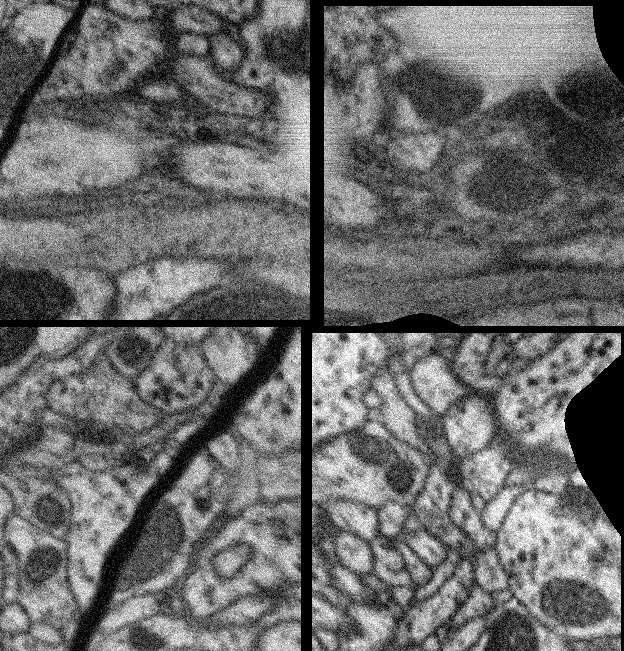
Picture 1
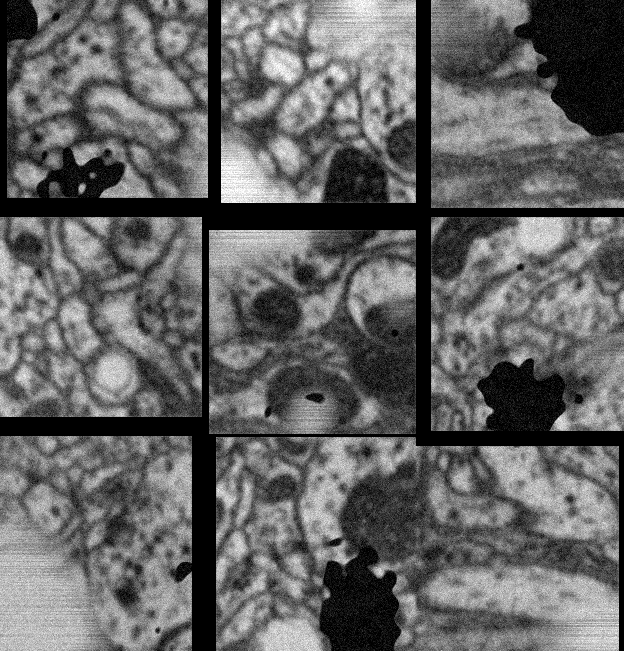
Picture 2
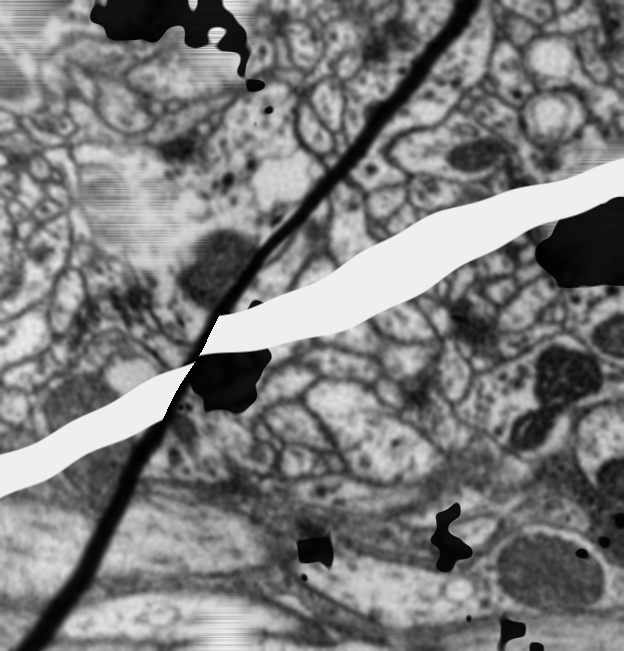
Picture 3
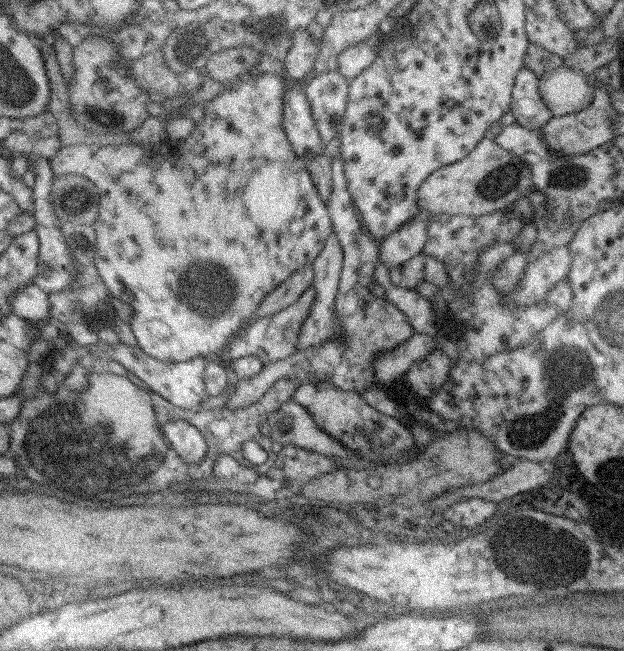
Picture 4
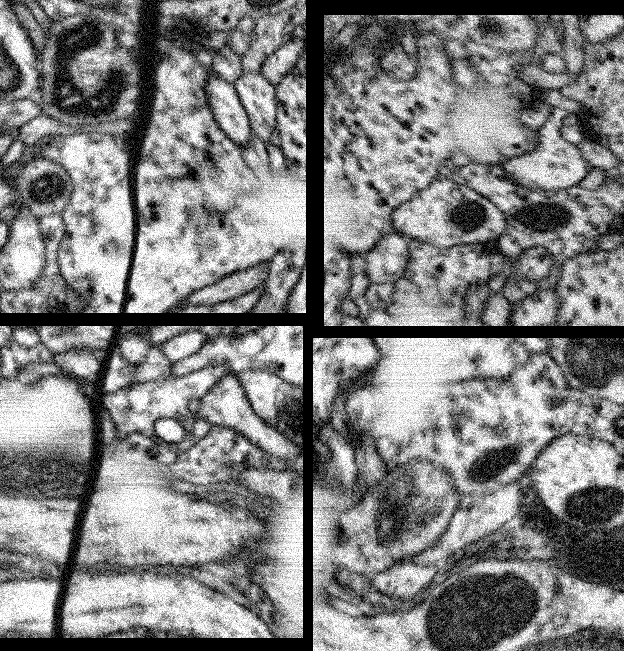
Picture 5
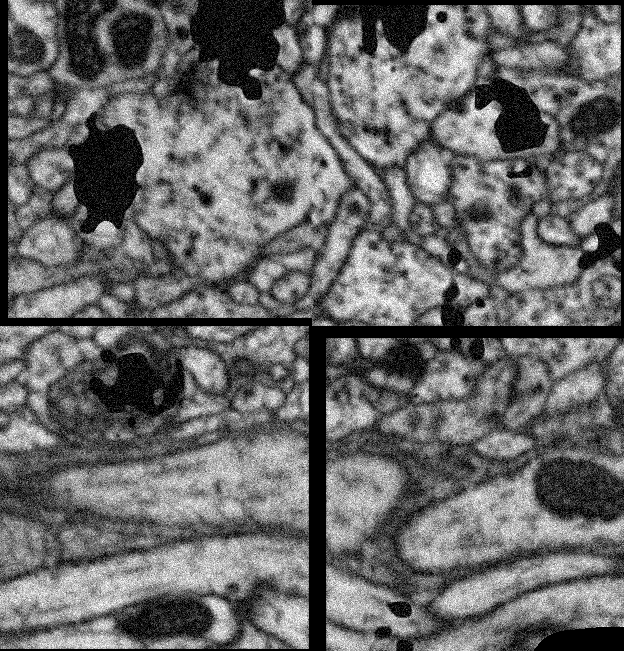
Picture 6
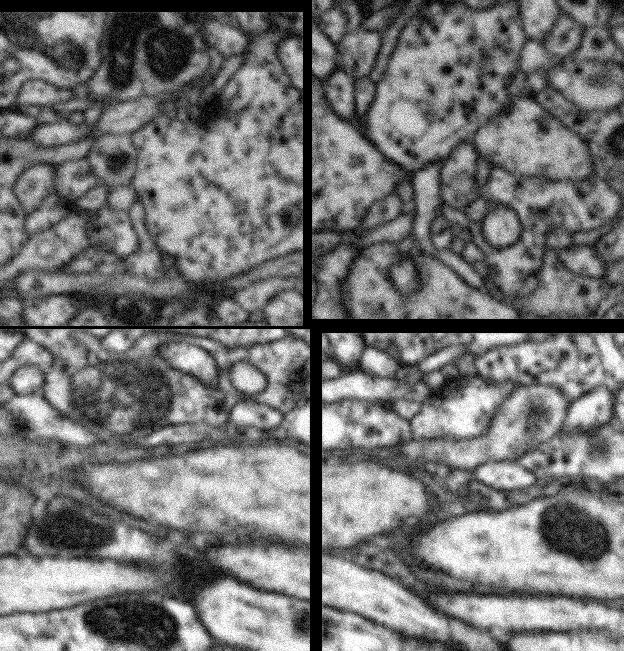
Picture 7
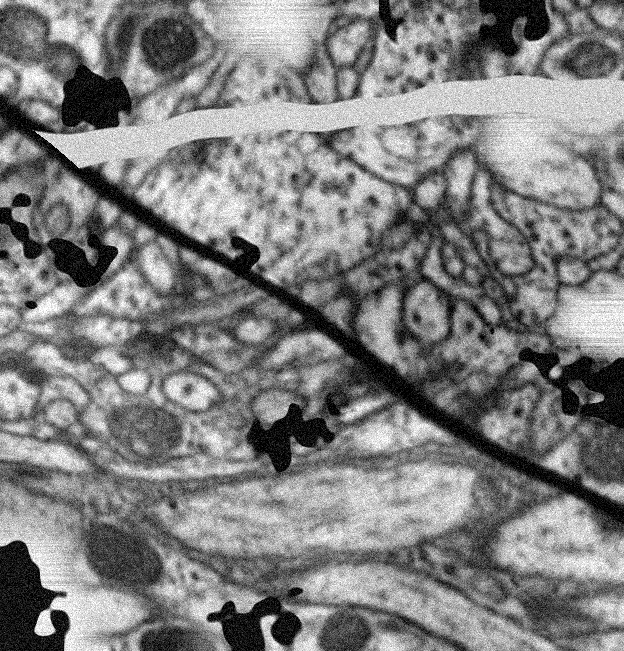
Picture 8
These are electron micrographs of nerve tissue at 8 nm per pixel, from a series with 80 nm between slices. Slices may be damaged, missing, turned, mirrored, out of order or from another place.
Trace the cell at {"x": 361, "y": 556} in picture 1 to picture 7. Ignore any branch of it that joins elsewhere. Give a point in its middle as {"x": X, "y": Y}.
{"x": 459, "y": 187}

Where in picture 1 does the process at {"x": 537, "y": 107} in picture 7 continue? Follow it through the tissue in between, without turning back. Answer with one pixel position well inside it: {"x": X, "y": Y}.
{"x": 374, "y": 466}

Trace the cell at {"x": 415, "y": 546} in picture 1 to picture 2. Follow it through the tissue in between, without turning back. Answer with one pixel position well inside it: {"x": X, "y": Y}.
{"x": 280, "y": 64}

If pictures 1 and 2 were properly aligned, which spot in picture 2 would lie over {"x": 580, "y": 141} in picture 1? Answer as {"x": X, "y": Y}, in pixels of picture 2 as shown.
{"x": 381, "y": 364}

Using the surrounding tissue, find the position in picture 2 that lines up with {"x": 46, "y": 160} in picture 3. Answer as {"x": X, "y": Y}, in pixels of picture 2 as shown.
{"x": 447, "y": 401}

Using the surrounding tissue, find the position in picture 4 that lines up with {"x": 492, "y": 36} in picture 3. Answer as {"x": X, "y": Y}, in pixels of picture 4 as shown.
{"x": 520, "y": 68}

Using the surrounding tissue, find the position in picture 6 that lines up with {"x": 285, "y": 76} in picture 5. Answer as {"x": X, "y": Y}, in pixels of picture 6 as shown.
{"x": 336, "y": 20}

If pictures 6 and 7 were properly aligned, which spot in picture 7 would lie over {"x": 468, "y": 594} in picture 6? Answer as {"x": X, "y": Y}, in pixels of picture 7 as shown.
{"x": 454, "y": 604}

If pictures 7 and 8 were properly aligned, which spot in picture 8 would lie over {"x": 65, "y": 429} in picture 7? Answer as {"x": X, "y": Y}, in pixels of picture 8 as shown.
{"x": 101, "y": 461}

